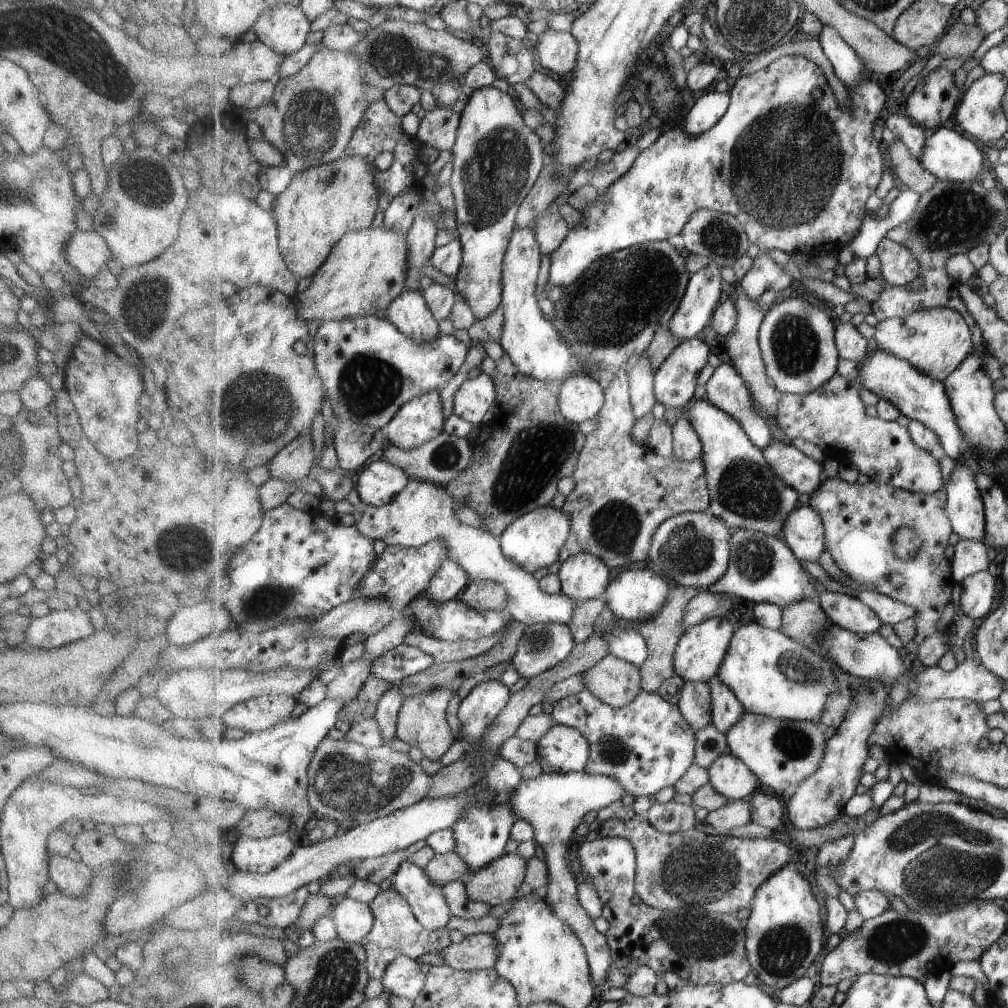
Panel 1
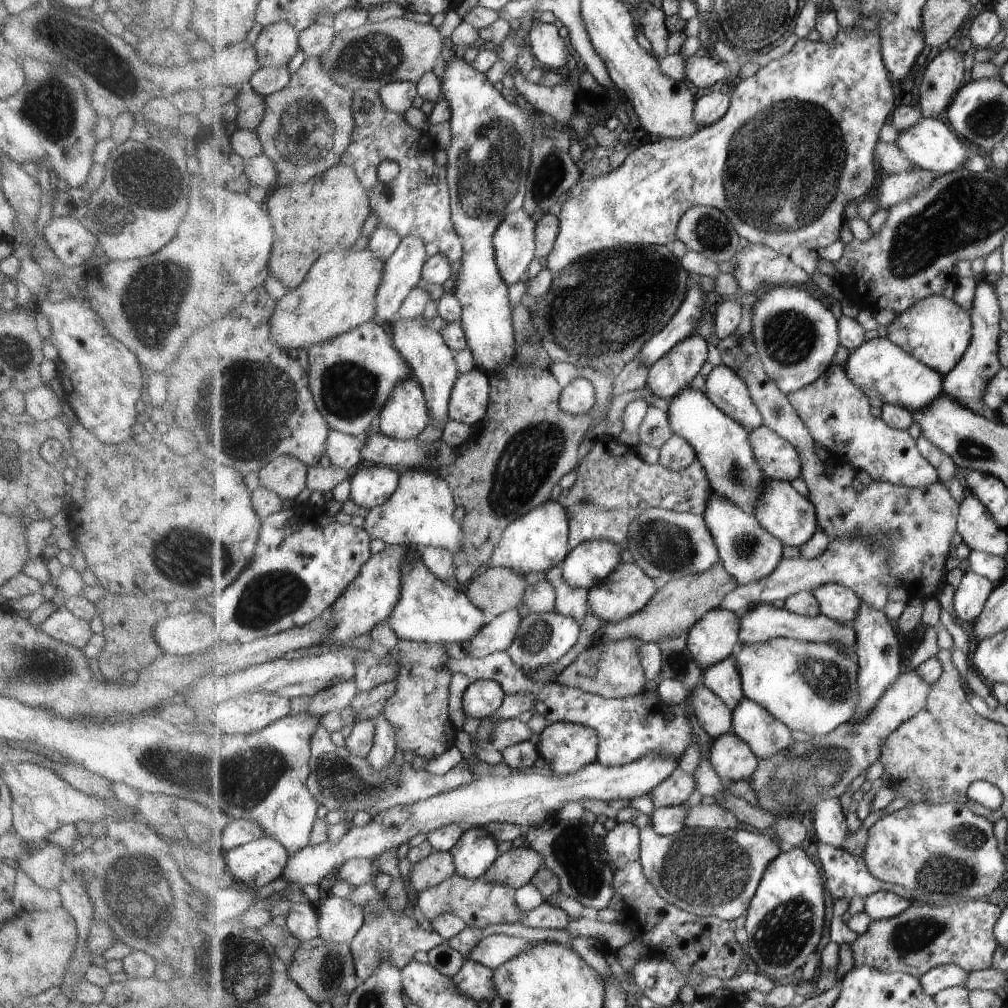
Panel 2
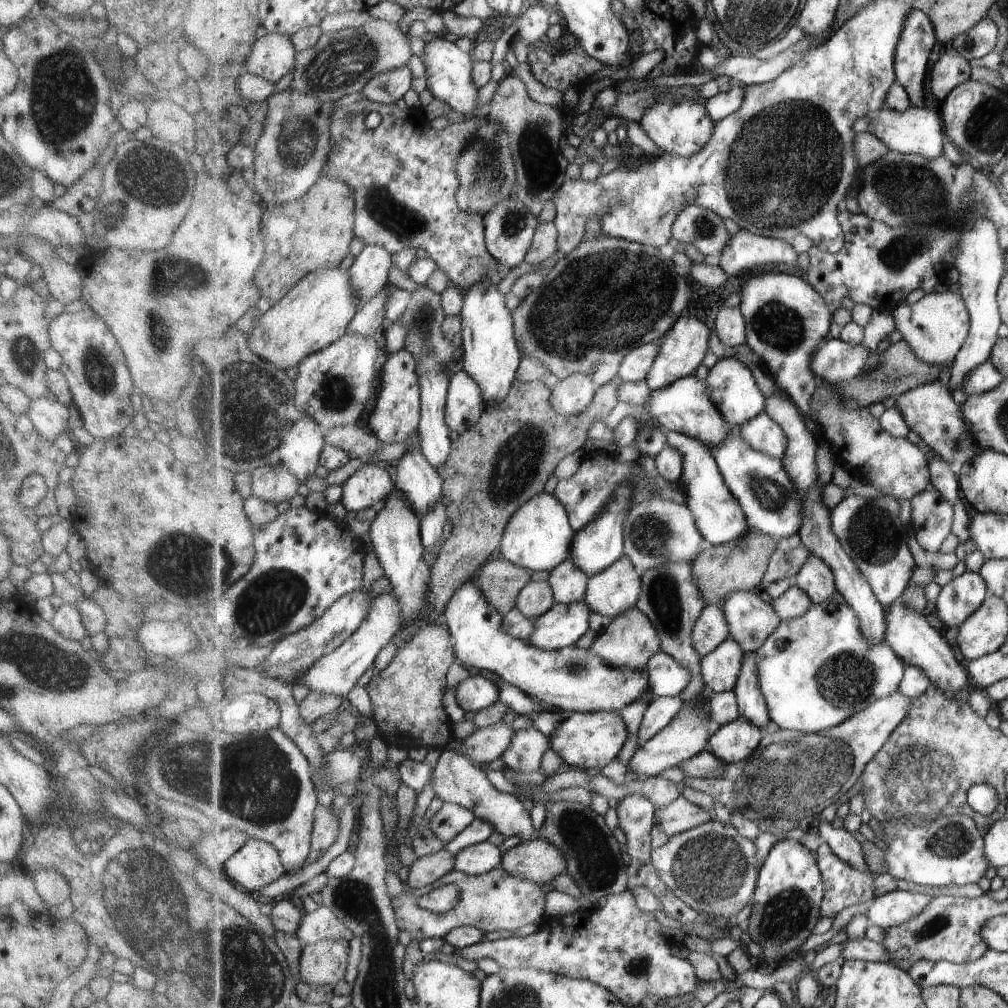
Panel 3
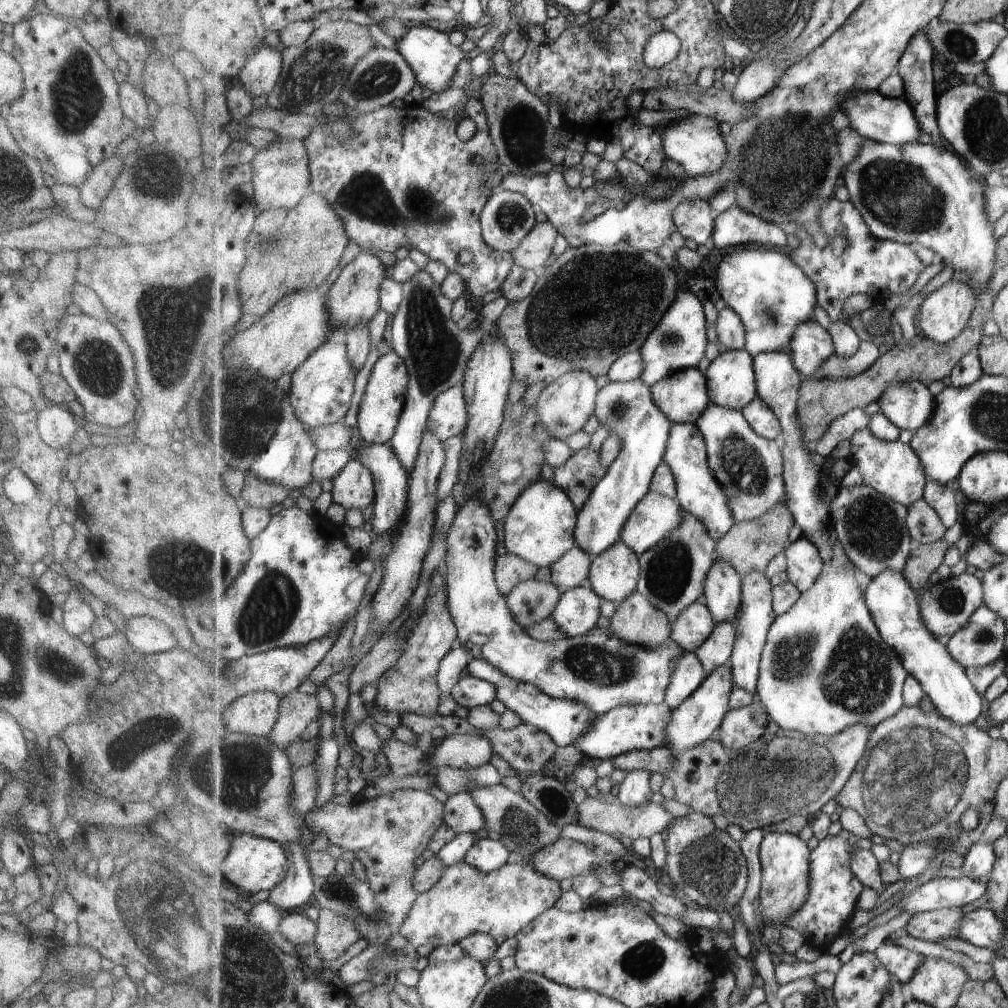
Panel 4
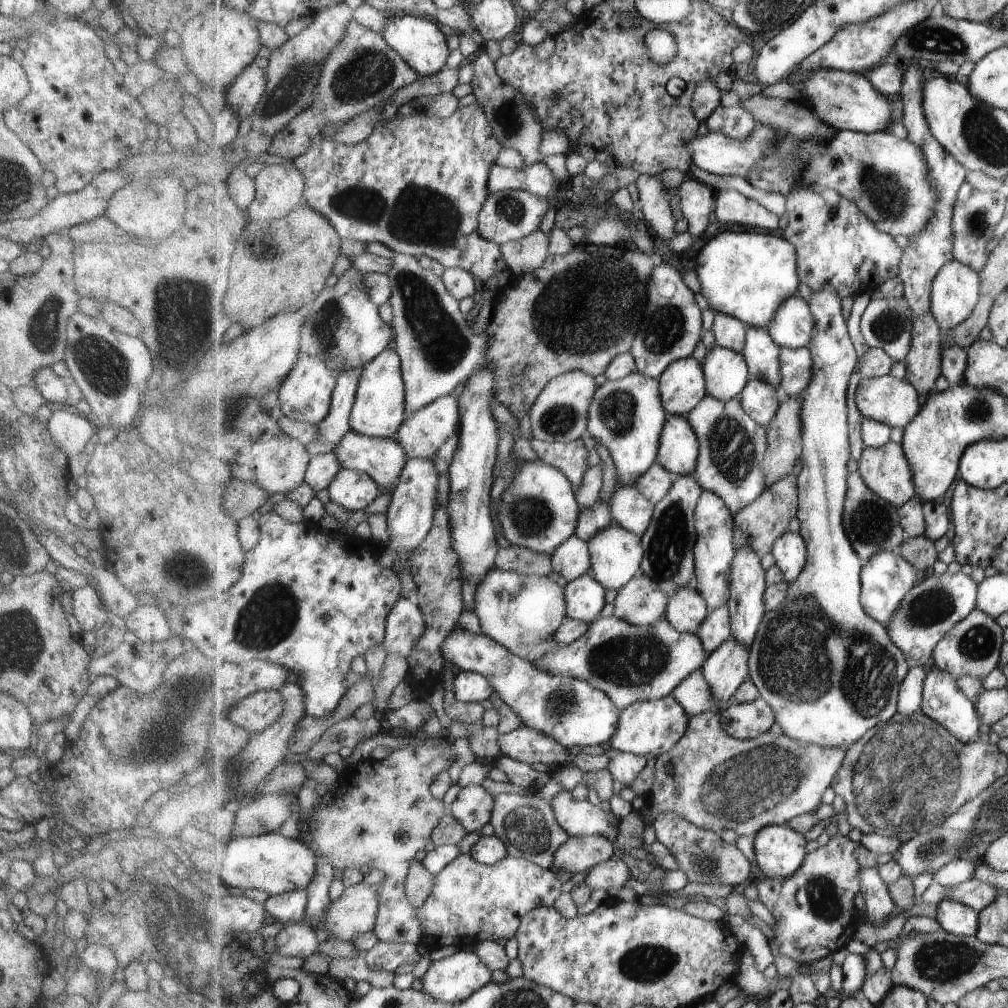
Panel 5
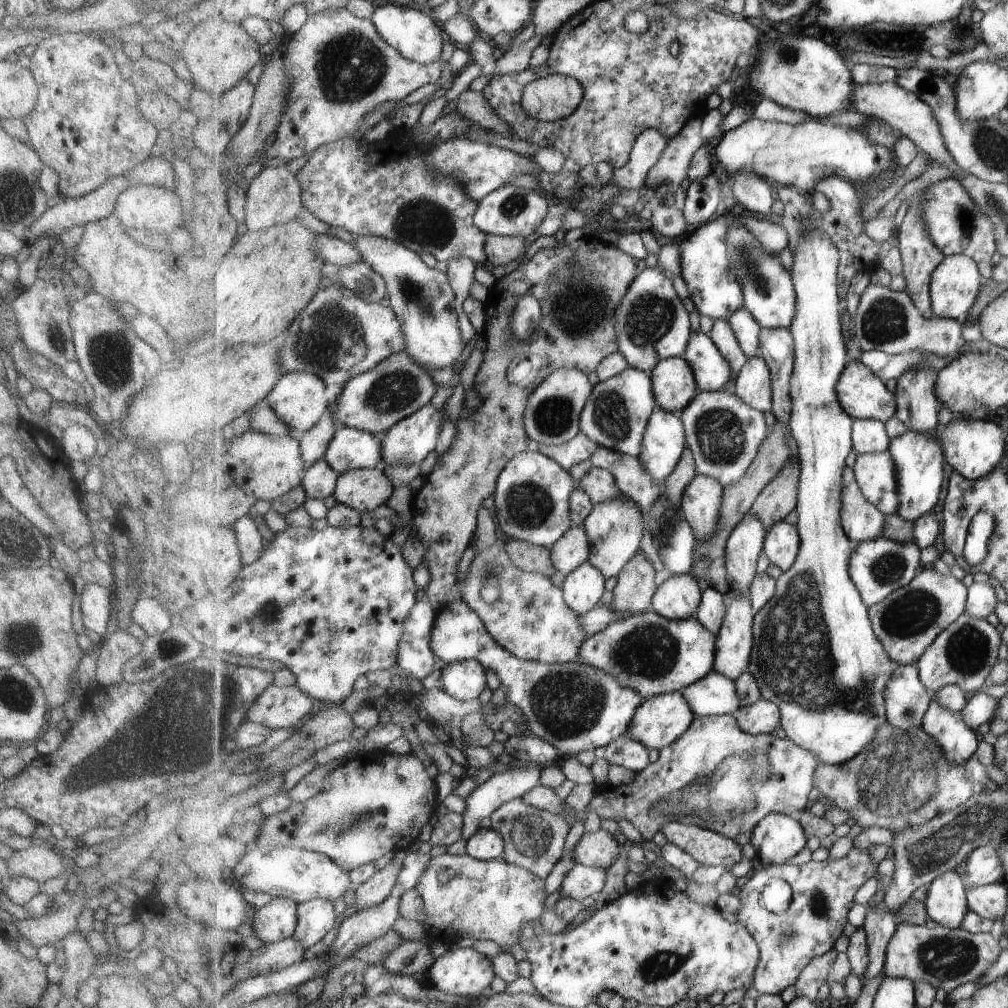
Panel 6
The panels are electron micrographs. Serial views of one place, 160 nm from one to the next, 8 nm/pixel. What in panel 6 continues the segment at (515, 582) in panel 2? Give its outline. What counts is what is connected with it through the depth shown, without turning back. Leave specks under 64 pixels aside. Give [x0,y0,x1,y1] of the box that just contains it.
[506,539,558,578]

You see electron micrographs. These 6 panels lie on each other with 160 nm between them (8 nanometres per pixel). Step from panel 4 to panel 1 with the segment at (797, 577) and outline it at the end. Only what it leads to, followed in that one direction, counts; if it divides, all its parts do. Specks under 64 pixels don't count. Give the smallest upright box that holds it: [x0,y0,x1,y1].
[817,590,882,634]

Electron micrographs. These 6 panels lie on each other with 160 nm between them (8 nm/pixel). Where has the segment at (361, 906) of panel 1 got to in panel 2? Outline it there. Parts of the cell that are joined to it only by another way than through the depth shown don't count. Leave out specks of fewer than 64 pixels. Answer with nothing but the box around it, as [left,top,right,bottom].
[317,895,366,944]

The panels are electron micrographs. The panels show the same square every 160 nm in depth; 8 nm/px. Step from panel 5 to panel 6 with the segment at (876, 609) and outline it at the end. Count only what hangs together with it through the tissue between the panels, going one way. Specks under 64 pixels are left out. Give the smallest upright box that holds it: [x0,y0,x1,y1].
[850,537,921,607]

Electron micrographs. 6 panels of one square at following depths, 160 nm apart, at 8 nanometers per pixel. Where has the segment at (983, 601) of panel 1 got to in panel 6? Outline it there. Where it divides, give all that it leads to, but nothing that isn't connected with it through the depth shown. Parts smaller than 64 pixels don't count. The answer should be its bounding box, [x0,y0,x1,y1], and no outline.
[869,569,968,665]

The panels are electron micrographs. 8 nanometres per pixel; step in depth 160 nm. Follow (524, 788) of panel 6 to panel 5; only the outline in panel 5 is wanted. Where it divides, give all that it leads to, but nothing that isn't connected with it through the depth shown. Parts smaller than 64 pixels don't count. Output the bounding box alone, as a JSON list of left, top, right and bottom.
[450,785,496,832]

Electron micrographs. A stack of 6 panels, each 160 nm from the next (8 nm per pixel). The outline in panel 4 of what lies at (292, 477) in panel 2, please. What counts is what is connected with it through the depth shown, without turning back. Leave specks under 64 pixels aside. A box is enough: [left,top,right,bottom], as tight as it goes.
[240,474,289,509]

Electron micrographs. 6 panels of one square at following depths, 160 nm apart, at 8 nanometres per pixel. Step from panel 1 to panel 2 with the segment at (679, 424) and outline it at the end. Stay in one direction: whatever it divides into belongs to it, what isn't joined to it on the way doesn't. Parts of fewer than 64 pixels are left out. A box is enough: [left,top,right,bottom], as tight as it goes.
[659,434,698,472]

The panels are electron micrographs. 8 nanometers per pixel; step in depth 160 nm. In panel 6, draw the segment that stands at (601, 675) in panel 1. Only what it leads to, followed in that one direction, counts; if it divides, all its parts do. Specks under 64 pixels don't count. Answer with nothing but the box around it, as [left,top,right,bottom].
[612,551,658,616]

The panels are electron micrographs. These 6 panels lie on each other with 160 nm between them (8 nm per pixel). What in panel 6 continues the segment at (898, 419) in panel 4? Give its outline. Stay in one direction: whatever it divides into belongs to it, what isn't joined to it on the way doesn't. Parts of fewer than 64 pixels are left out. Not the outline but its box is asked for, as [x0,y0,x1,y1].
[836,360,897,422]

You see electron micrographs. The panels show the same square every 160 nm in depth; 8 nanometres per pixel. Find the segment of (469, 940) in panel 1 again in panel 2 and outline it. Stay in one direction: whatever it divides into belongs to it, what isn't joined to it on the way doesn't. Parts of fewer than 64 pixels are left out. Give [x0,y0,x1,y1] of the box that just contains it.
[467,934,534,971]

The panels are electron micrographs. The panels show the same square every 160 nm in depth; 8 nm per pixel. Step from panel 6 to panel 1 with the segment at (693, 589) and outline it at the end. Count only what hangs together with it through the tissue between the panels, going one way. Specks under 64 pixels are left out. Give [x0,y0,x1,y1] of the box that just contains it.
[674,617,739,683]

